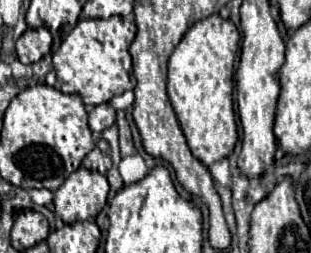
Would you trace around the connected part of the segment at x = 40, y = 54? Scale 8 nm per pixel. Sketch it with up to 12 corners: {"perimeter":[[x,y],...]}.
{"perimeter":[[47,27],[27,29],[17,41],[25,65],[41,61],[52,50]]}

